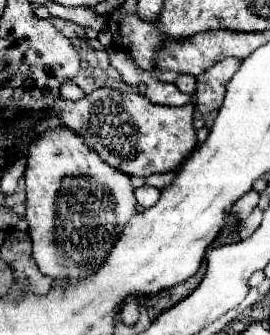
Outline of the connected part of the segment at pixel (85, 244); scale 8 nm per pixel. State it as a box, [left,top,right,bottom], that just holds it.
[26,126,136,278]

